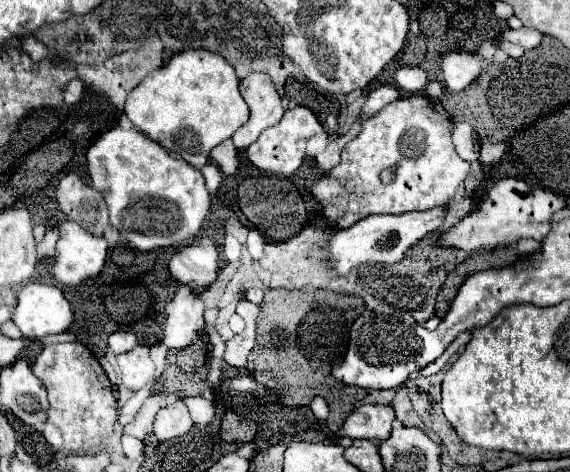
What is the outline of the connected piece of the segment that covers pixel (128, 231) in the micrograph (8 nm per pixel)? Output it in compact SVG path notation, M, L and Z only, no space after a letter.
M115 126L105 132L87 150L87 168L93 188L105 196L111 224L127 238L131 248L139 246L141 252L155 252L159 248L163 254L175 254L177 248L199 234L211 206L203 174L139 130Z

